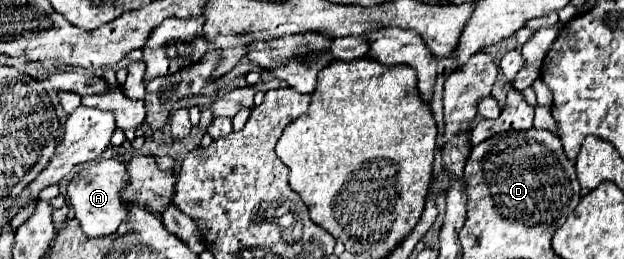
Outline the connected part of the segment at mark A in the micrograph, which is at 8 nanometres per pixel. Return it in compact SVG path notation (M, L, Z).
M115 158L101 160L97 166L83 166L73 176L73 180L67 186L67 200L71 202L85 236L97 238L97 236L109 236L117 232L119 224L125 220L127 202L119 198L119 192L125 186L125 180L127 180L125 164Z

